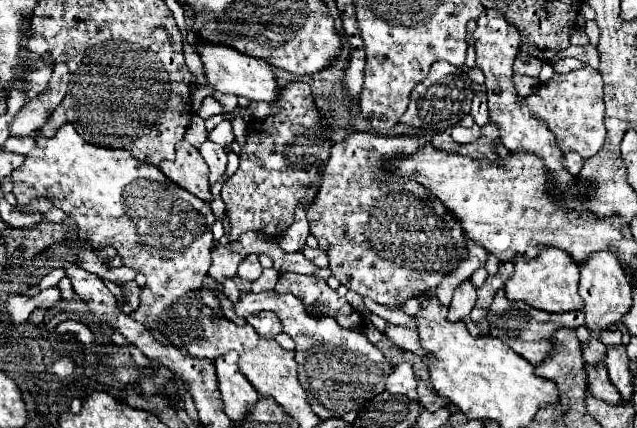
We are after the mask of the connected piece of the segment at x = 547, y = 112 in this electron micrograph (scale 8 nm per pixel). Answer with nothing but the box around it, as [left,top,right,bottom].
[521,66,605,158]

